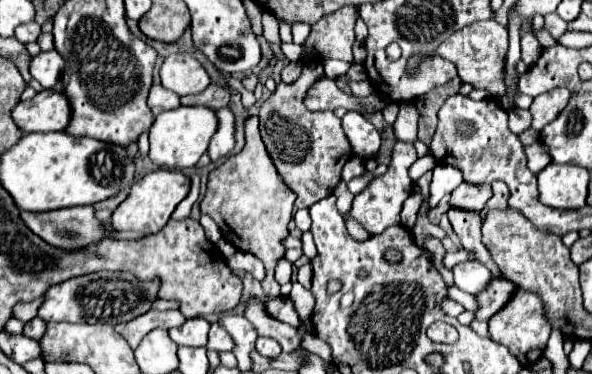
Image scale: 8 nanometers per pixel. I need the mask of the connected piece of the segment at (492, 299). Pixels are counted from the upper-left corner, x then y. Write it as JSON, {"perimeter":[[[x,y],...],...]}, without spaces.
{"perimeter":[[[493,279],[491,285],[487,287],[487,293],[479,293],[477,301],[479,301],[479,311],[475,313],[475,317],[479,321],[489,321],[495,313],[499,313],[509,299],[515,293],[515,285],[511,281],[503,281],[503,279]]]}

